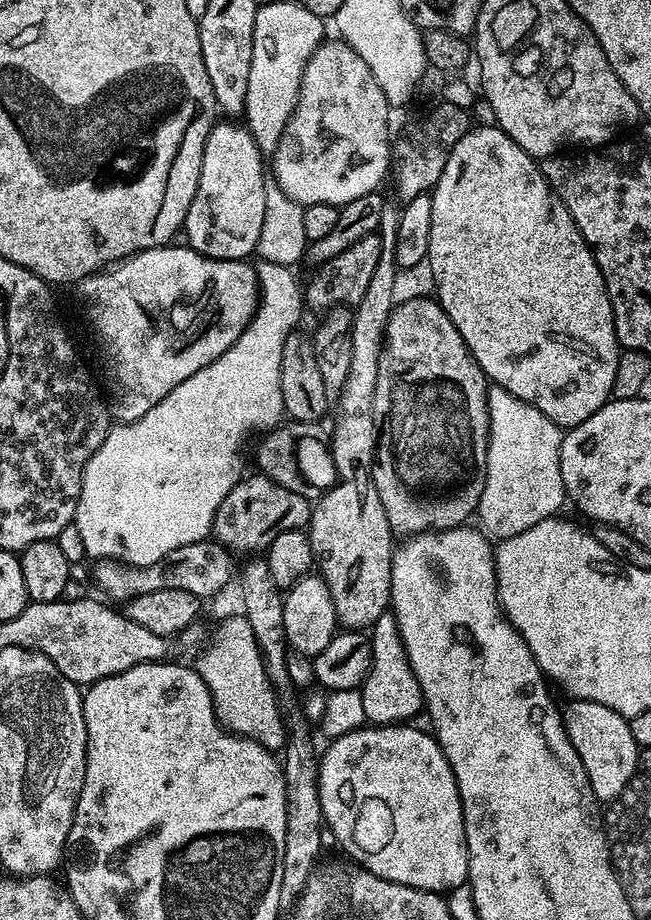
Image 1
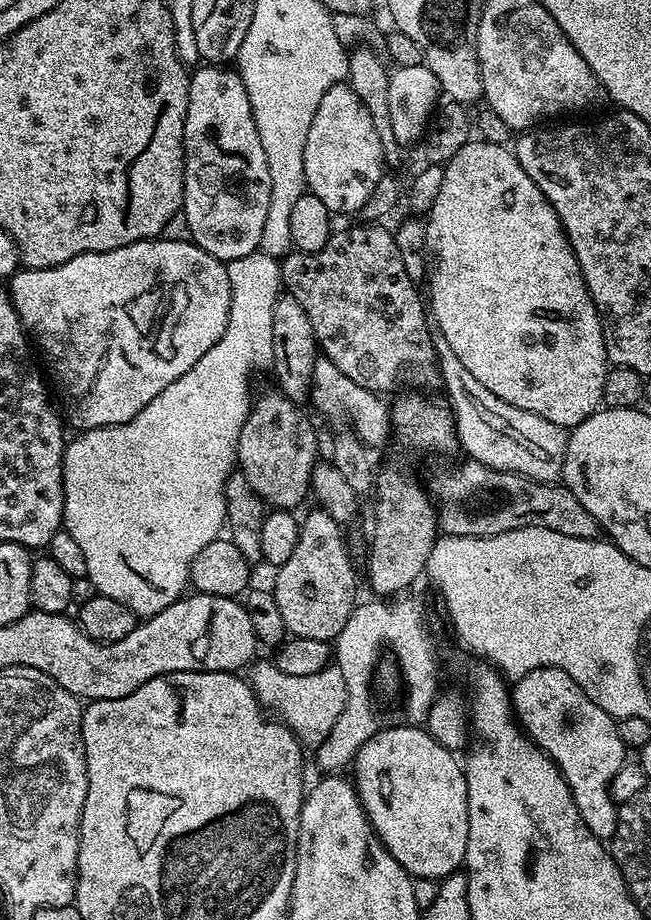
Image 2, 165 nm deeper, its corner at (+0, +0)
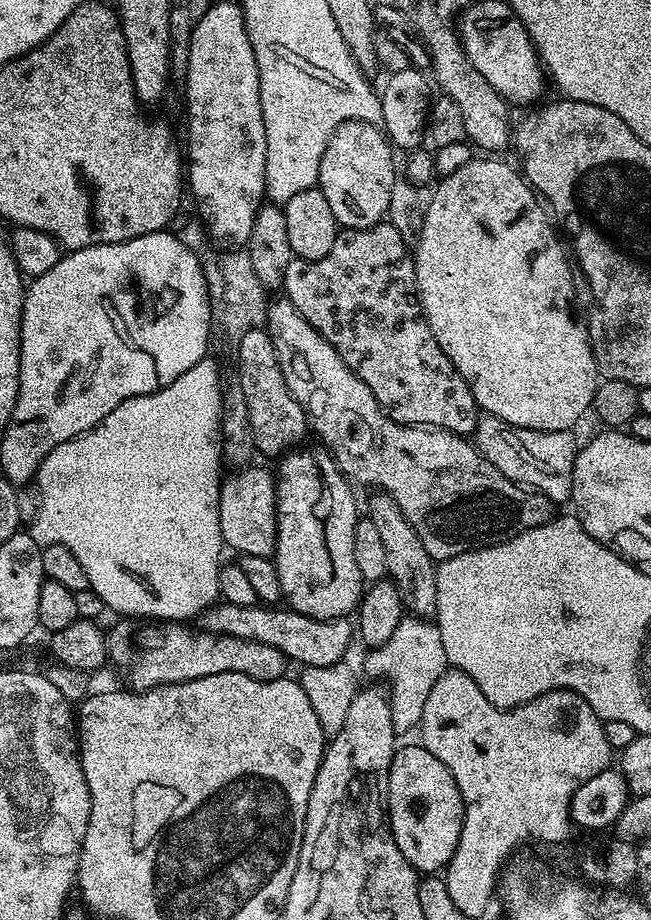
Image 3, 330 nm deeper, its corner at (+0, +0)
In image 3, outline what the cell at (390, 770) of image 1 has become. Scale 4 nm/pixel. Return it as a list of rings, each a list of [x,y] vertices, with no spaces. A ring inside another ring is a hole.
[[[401,747],[392,760],[388,779],[388,825],[392,828],[394,842],[398,842],[398,850],[402,850],[417,873],[436,874],[448,867],[450,858],[454,858],[454,850],[458,850],[458,838],[464,825],[464,803],[450,770],[446,770],[430,750],[415,747]]]

